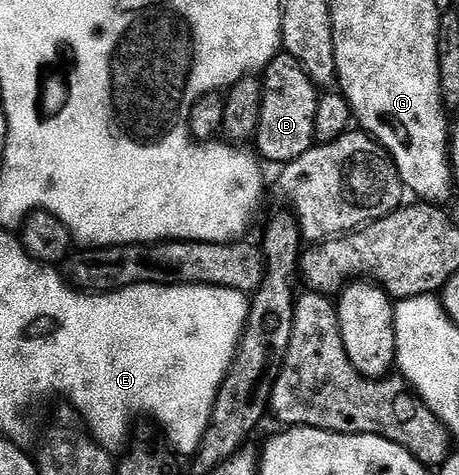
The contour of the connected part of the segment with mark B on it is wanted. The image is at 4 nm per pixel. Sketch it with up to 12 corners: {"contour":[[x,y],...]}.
{"contour":[[288,54],[264,73],[259,152],[284,166],[317,140],[318,85]]}

